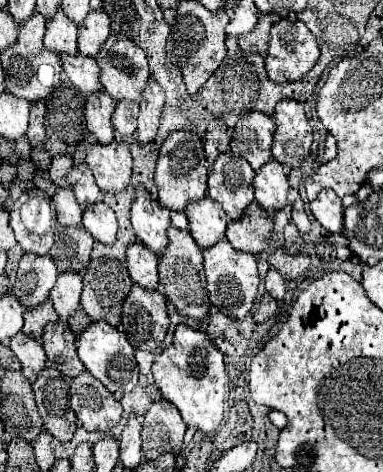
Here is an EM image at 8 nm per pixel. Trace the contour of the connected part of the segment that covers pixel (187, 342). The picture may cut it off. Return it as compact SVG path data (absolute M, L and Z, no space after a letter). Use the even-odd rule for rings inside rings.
M179 324L175 330L173 344L167 346L153 362L155 384L161 390L163 398L171 402L185 422L185 426L203 432L205 436L213 434L223 420L225 404L225 384L227 372L223 364L223 354L211 344L205 332L191 330L185 324Z

